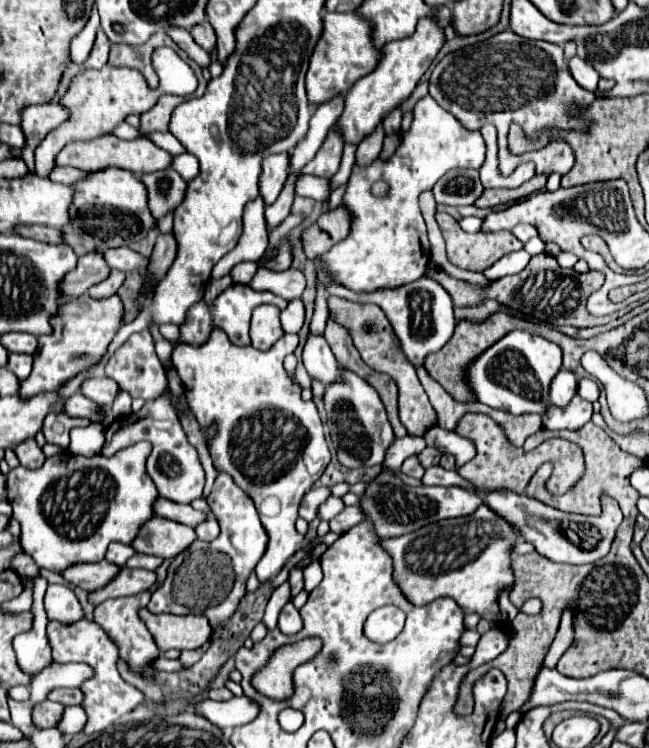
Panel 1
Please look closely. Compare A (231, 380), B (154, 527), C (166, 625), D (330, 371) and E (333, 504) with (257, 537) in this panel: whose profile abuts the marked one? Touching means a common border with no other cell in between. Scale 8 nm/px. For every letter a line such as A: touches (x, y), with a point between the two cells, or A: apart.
A: touches (256, 512)
B: touches (185, 548)
C: touches (183, 614)
D: apart
E: apart

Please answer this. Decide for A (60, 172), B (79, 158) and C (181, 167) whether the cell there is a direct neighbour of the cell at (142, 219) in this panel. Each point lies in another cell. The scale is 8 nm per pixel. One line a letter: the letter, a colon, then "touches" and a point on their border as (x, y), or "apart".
A: touches (79, 179)
B: touches (115, 167)
C: apart

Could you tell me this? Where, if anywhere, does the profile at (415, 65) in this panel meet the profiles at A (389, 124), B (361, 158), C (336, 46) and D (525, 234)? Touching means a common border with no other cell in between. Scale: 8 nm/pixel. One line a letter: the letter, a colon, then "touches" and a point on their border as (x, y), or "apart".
A: touches (390, 111)
B: touches (370, 133)
C: touches (367, 74)
D: apart

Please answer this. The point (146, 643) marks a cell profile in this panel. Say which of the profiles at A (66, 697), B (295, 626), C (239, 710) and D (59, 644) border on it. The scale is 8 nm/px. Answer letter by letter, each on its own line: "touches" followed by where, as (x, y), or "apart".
A: apart
B: apart
C: apart
D: touches (107, 637)

